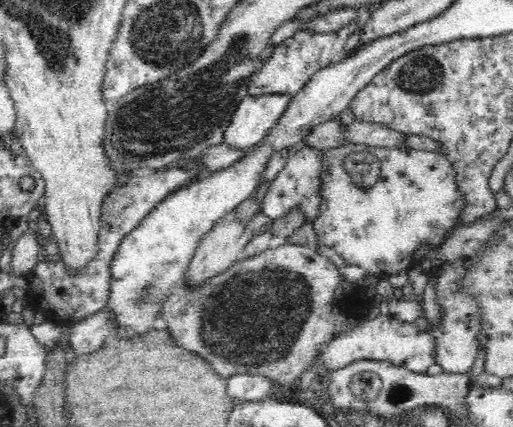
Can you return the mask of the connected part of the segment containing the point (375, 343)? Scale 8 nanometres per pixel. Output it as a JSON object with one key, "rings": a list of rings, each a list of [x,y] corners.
{"rings":[[[378,314],[373,320],[345,330],[323,346],[321,365],[328,373],[345,368],[355,360],[386,360],[418,374],[427,373],[435,362],[435,341],[427,331],[421,331],[415,322],[399,321],[392,315]]]}

